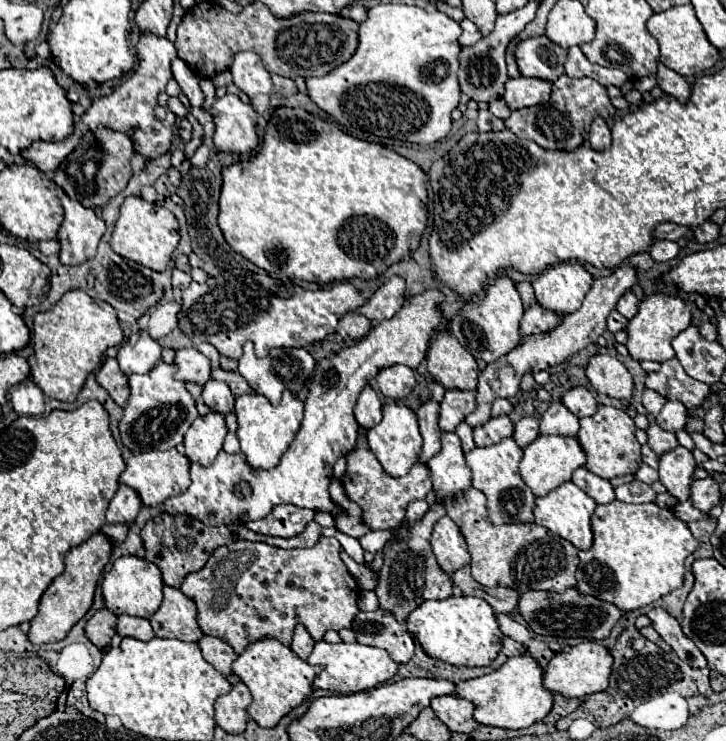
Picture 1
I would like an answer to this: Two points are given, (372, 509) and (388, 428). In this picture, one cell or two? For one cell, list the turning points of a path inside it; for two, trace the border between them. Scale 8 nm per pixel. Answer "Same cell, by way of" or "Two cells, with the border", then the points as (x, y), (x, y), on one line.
Two cells, with the border (369, 448), (375, 454), (383, 469), (389, 475), (395, 477), (404, 477), (409, 472), (409, 469), (418, 462)

